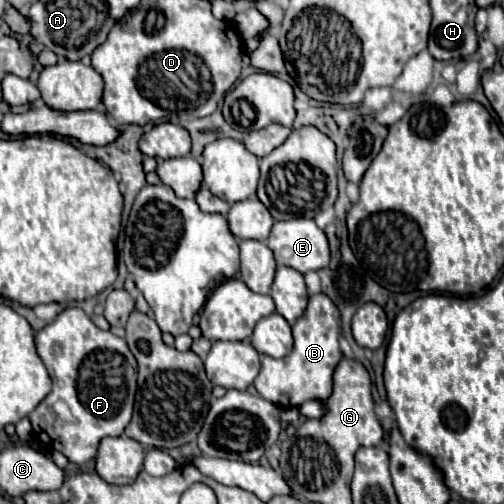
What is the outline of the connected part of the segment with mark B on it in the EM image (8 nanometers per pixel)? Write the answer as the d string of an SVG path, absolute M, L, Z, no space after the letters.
M310 295L308 307L294 327L294 349L284 359L264 359L256 377L258 393L276 407L298 407L308 399L326 399L332 393L332 371L338 365L342 351L338 345L340 311L328 295Z

